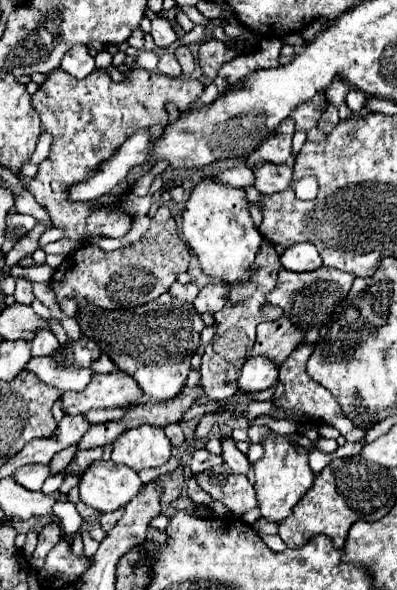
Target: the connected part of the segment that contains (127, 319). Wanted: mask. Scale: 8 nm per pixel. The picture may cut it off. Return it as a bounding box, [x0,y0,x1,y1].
[77,292,205,402]

